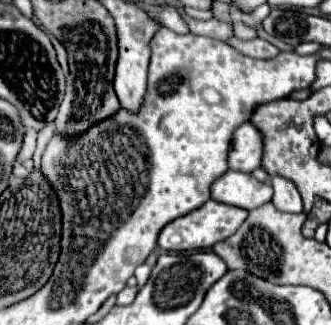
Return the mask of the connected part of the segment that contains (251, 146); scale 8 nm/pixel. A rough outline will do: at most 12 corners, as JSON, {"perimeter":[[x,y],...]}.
{"perimeter":[[252,123],[234,133],[230,169],[262,167],[262,133]]}

